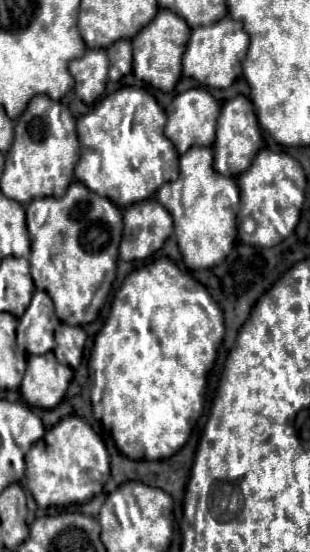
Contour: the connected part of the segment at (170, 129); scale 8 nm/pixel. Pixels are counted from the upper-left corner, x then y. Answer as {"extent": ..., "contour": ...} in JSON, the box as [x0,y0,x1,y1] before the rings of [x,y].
{"extent":[165,88,219,154],"contour":[[[191,88],[175,96],[173,102],[167,106],[165,136],[175,144],[179,154],[185,154],[191,146],[213,146],[217,116],[219,116],[219,104],[215,102],[215,98],[203,88]]]}

